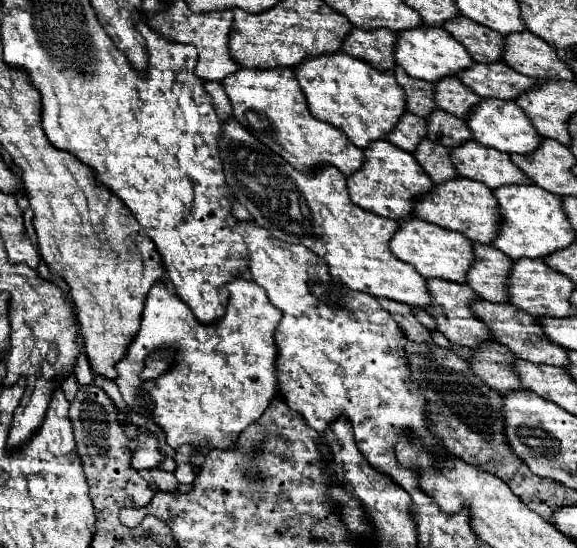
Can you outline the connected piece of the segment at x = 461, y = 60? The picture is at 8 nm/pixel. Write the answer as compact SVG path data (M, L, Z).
M419 27L415 31L401 31L397 35L395 61L411 77L423 79L429 83L437 83L445 77L455 77L457 73L469 69L473 63L467 49L459 41L455 41L445 29L439 29L439 27Z

